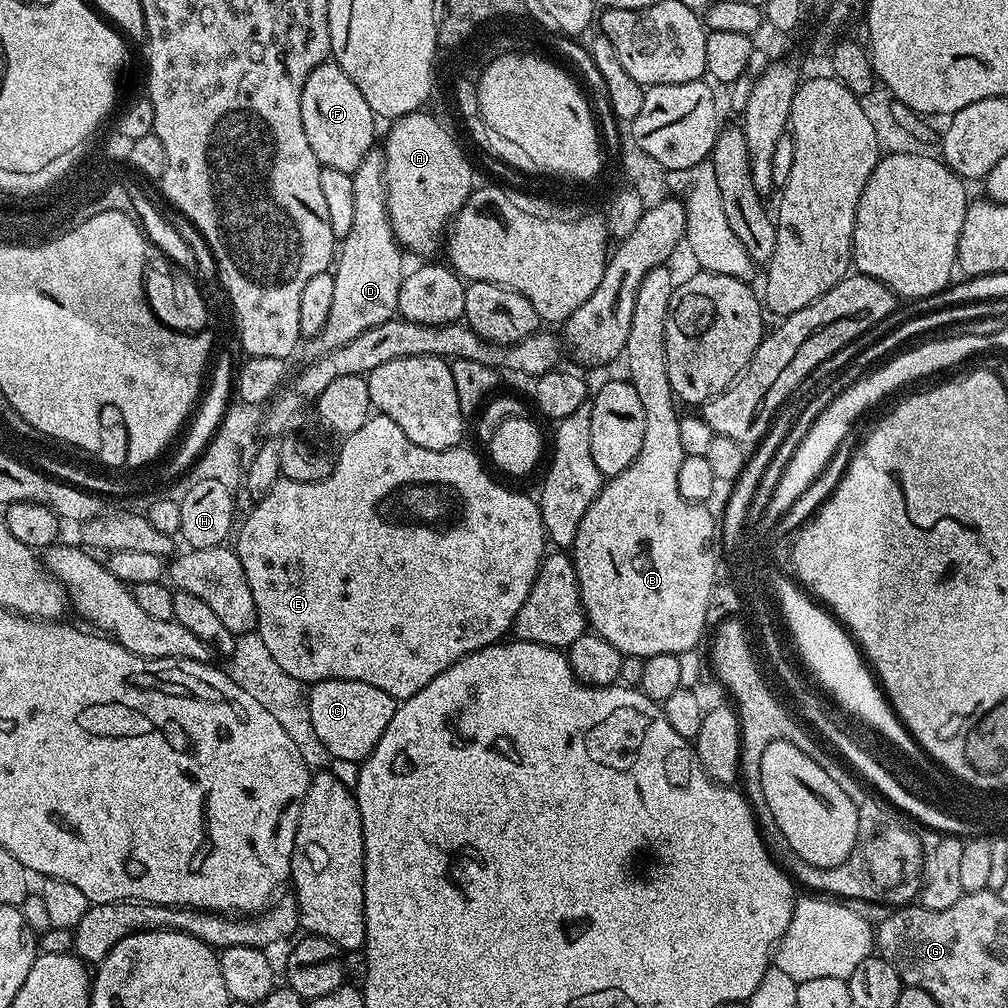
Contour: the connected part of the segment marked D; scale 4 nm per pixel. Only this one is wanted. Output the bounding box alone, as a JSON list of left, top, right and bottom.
[311,147,406,354]

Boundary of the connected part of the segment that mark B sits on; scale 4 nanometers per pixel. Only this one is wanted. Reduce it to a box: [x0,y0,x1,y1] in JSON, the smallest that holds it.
[570,266,718,658]

